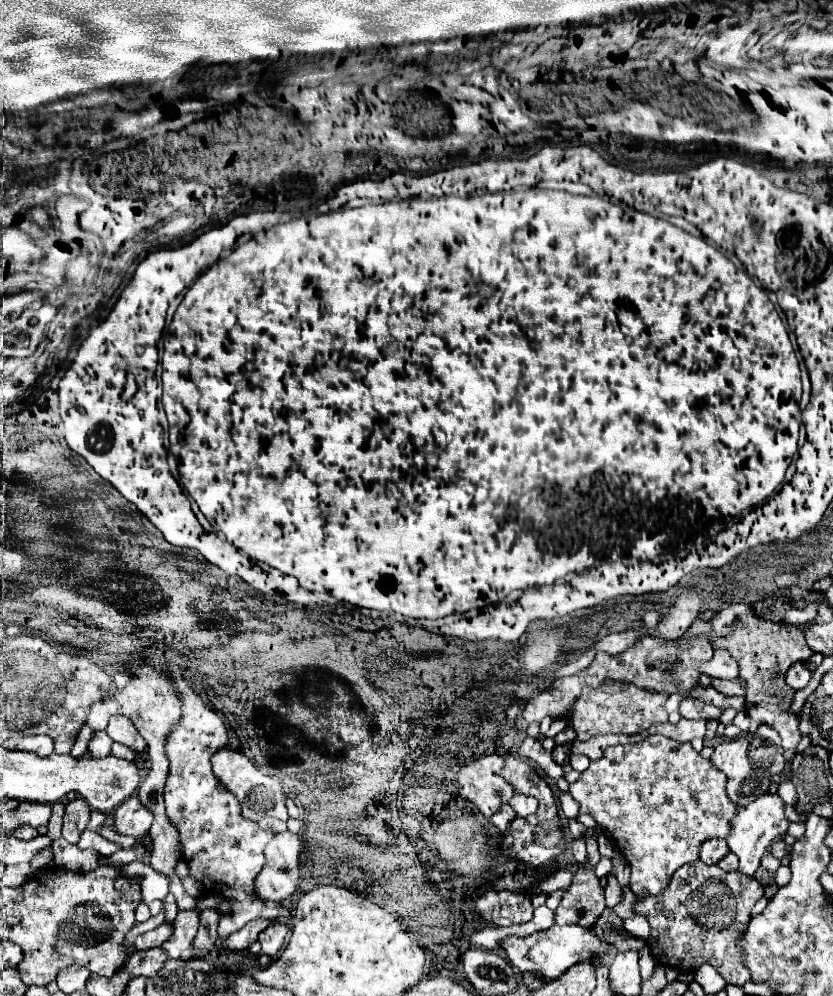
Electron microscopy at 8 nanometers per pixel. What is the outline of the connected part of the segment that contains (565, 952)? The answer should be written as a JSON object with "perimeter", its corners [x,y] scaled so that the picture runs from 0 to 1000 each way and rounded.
{"perimeter":[[[665,928],[660,934],[655,936],[643,936],[639,940],[631,942],[622,942],[622,940],[612,940],[603,946],[600,950],[607,958],[607,962],[612,962],[612,966],[627,976],[643,976],[648,974],[658,984],[670,982],[672,978],[677,978],[684,970],[689,970],[691,966],[706,964],[711,966],[715,972],[720,972],[720,968],[727,968],[727,964],[732,962],[737,950],[727,944],[715,942],[708,934],[699,934],[696,930],[670,930]]]}

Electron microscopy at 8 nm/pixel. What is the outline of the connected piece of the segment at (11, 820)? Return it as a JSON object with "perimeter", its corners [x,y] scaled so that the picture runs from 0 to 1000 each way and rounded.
{"perimeter":[[[22,807],[19,813],[2,819],[2,831],[19,833],[22,829],[29,829],[29,827],[36,827],[38,831],[55,829],[60,817],[62,817],[60,807]]]}

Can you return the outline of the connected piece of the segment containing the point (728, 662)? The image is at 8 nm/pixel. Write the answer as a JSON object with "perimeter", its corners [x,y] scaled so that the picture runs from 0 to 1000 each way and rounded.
{"perimeter":[[[857,653],[857,661],[852,665],[840,665],[840,675],[852,681],[884,681],[886,679],[884,663],[879,663],[872,653]]]}

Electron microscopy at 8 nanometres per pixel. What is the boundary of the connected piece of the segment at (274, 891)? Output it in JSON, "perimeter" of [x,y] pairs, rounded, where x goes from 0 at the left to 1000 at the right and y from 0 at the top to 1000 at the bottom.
{"perimeter":[[[351,835],[331,837],[319,847],[319,867],[305,886],[305,894],[315,904],[339,906],[355,896],[360,884],[360,855],[363,843]]]}

